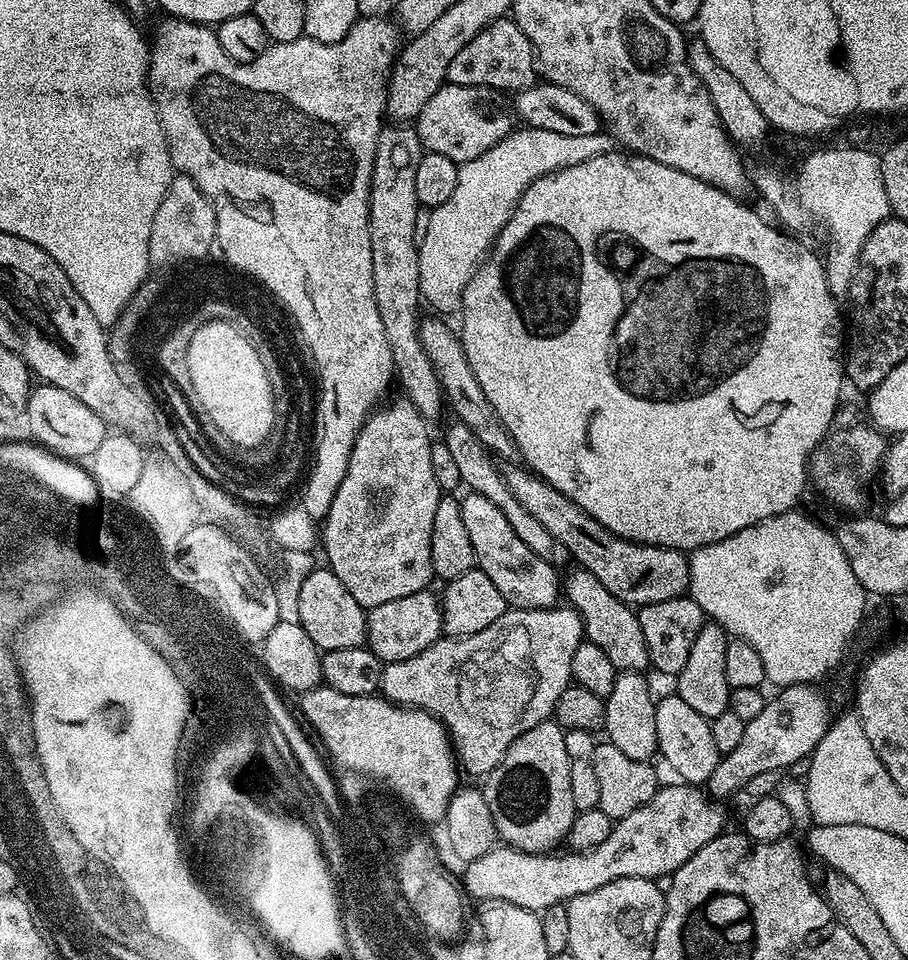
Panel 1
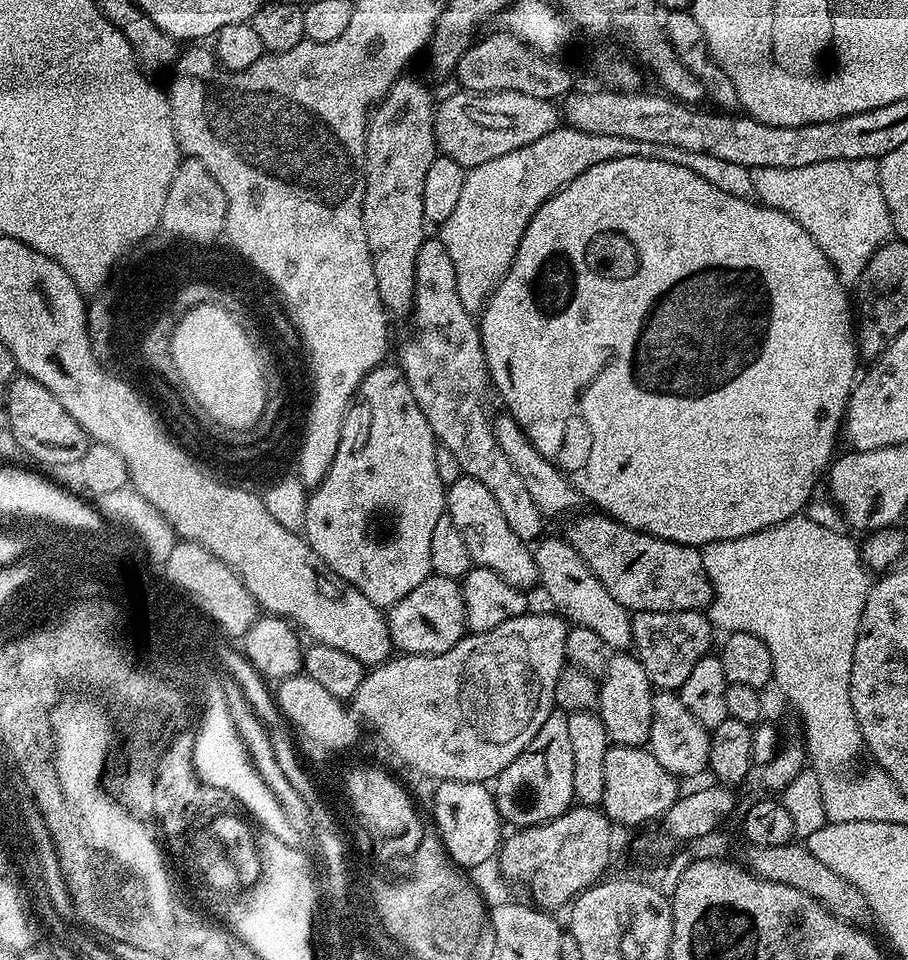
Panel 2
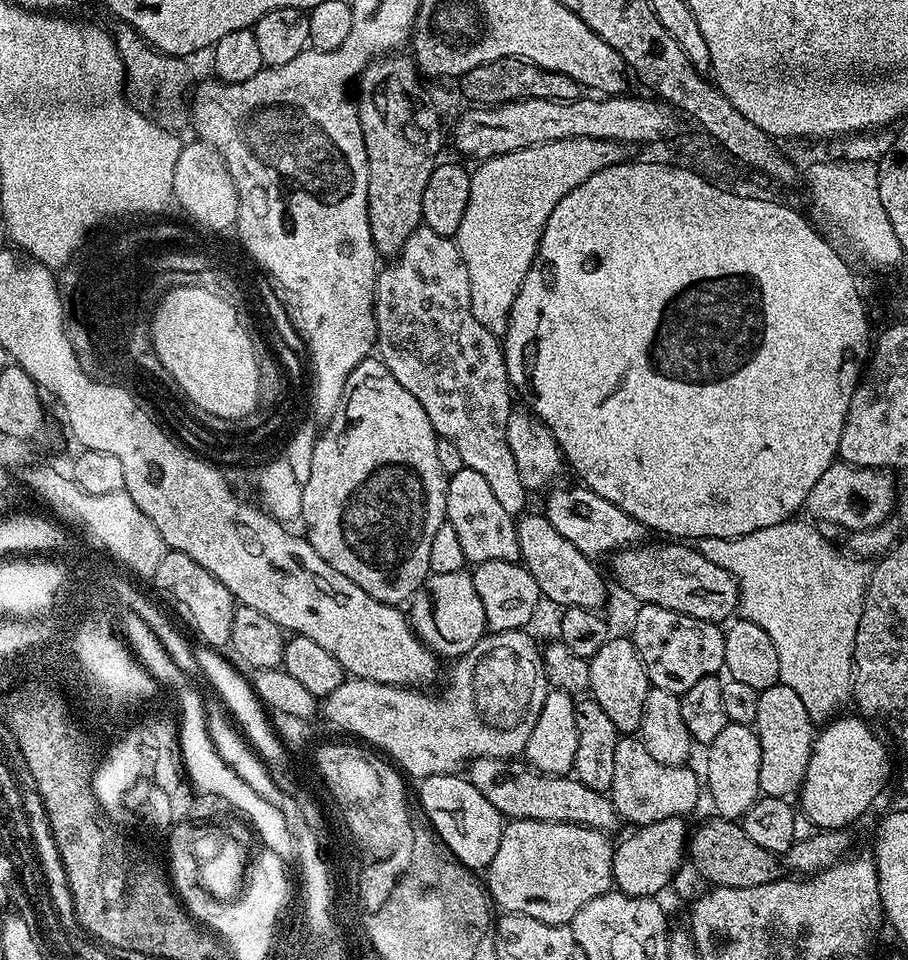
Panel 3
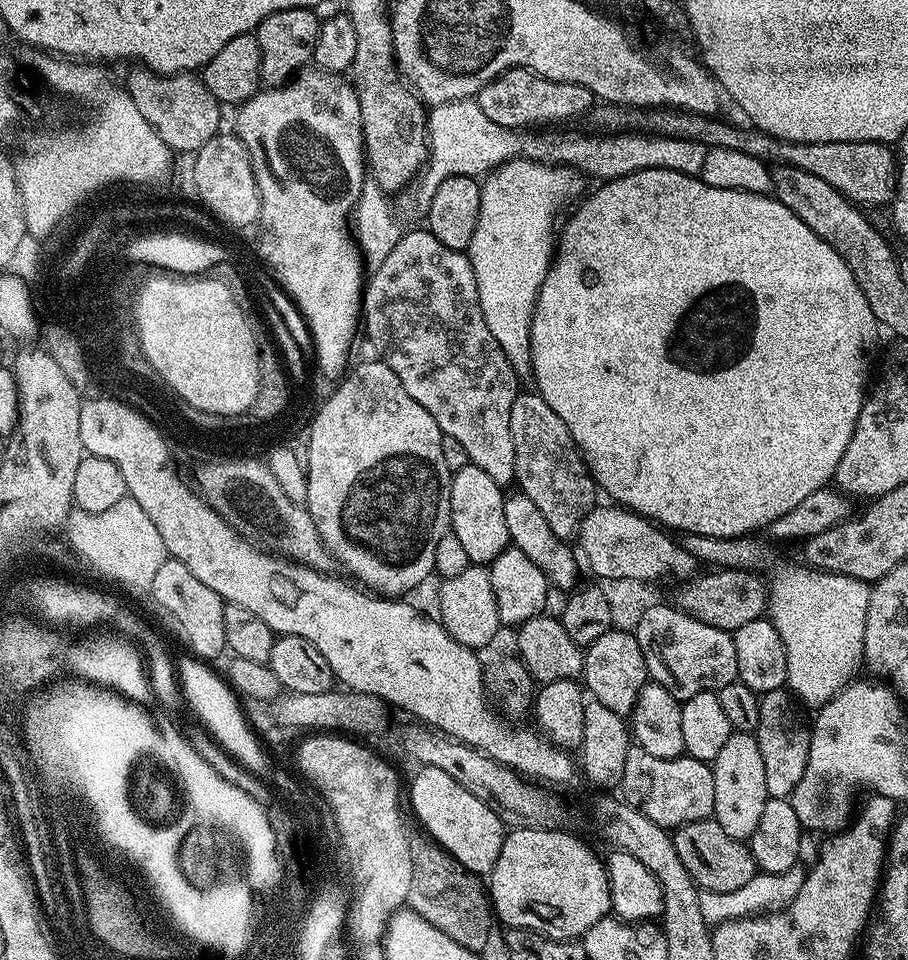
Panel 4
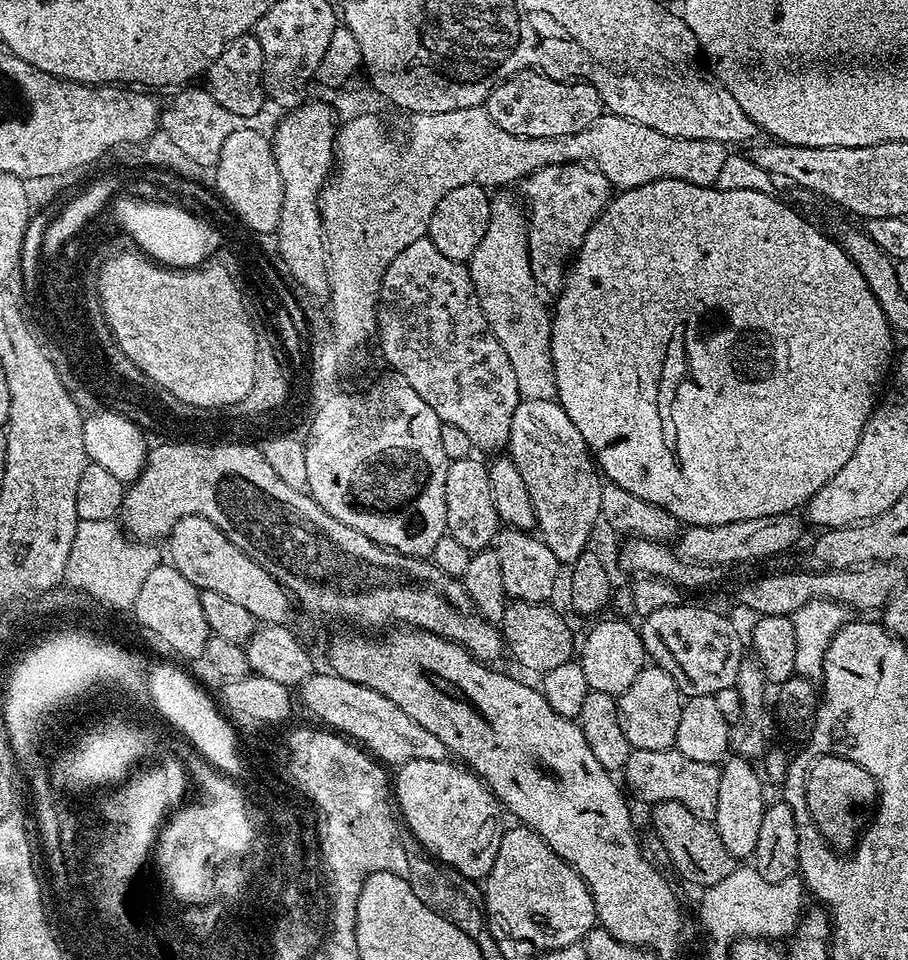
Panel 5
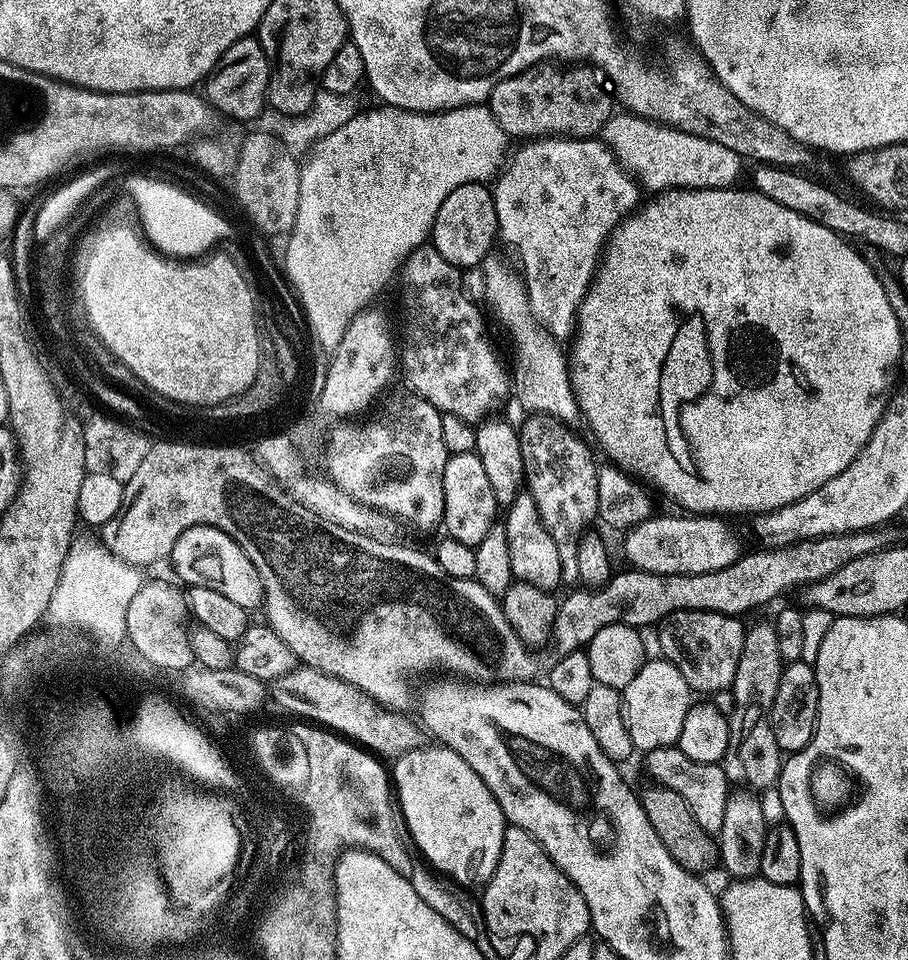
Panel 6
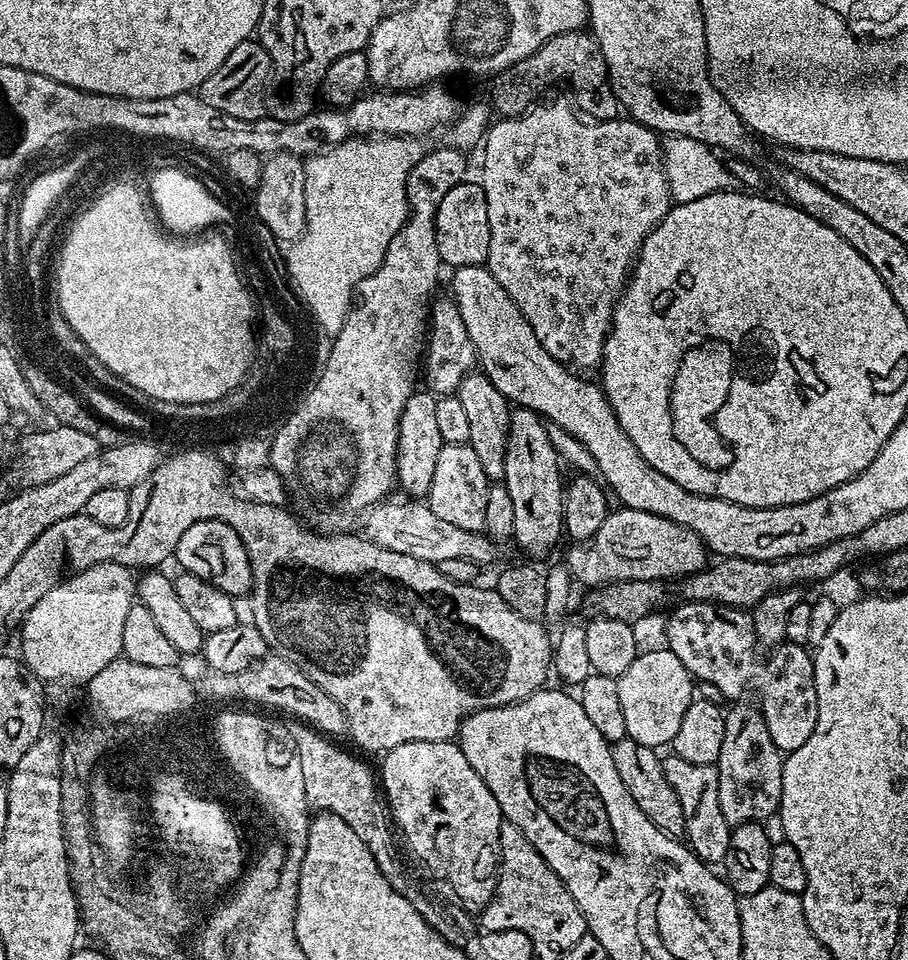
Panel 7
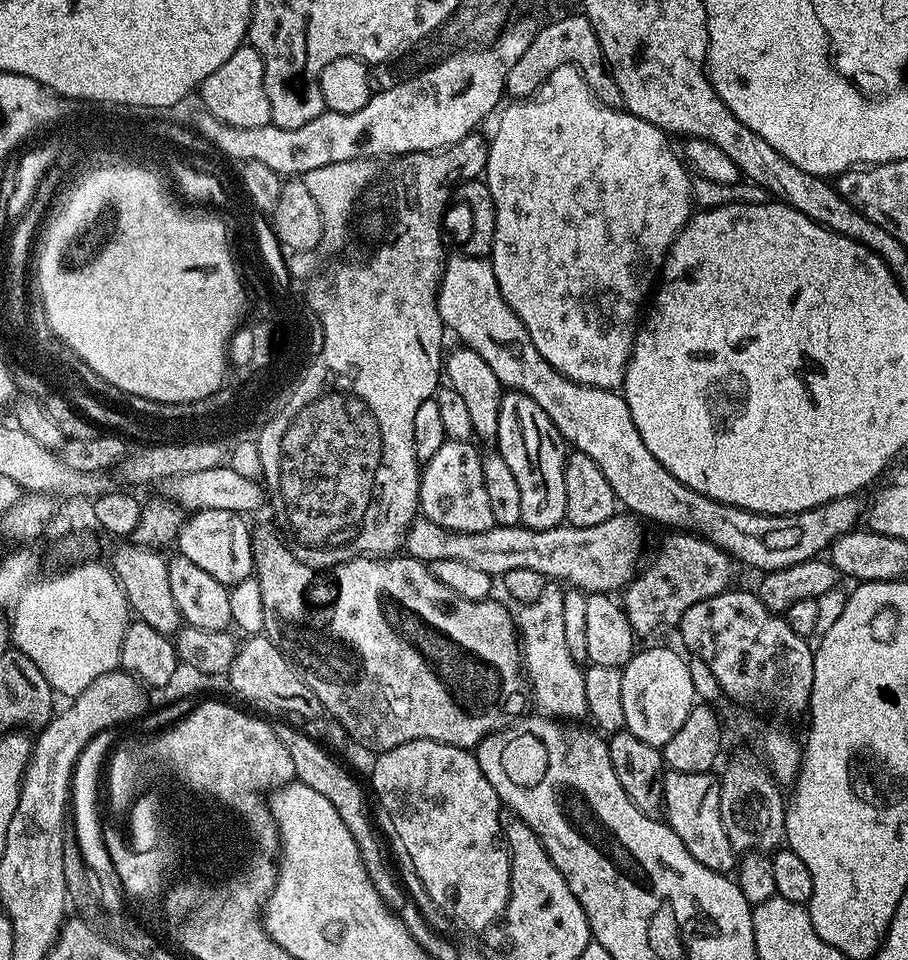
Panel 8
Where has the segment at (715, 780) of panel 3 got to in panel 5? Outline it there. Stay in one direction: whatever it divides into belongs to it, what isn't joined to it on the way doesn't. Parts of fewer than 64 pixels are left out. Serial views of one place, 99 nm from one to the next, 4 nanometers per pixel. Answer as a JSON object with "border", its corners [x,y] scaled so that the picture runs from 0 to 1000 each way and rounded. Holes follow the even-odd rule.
{"border":[[[806,785],[796,793],[793,800],[791,844],[786,857],[791,865],[791,873],[795,873],[800,885],[804,885],[806,893],[815,898],[823,897],[835,881],[835,864],[839,861],[839,848],[844,841],[843,814],[836,803],[833,805],[833,798],[829,793]]]}

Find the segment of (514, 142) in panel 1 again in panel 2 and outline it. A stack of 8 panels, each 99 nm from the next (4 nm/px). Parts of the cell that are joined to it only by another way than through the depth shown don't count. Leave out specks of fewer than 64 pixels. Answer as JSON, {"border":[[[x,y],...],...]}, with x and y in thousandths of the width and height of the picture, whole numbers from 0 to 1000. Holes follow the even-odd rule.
{"border":[[[624,131],[611,133],[581,152],[567,154],[562,160],[553,160],[553,165],[540,165],[540,169],[531,169],[531,173],[514,176],[509,202],[496,227],[483,234],[482,249],[491,256],[496,273],[500,273],[504,310],[515,325],[528,326],[537,307],[559,284],[570,252],[591,219],[611,200],[637,185],[637,181],[650,177],[650,173],[659,173],[659,169],[672,169],[676,165],[716,165],[756,173],[806,205],[823,207],[829,203],[826,176],[813,170],[729,148],[703,148],[698,144],[676,144],[676,140],[645,140]]]}

